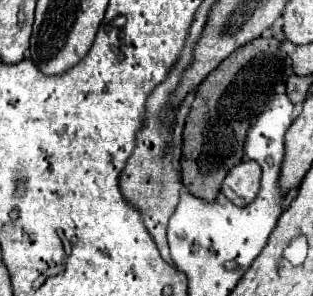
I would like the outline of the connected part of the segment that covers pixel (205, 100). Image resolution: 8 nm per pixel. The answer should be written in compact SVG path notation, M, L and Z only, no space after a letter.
M260 36L238 48L198 86L184 124L180 160L182 184L190 190L190 194L204 202L214 202L218 198L228 170L242 162L242 144L246 132L250 130L250 120L254 114L262 112L264 104L272 96L272 86L276 86L278 80L284 80L284 66L286 54L280 50L280 42L274 36Z

